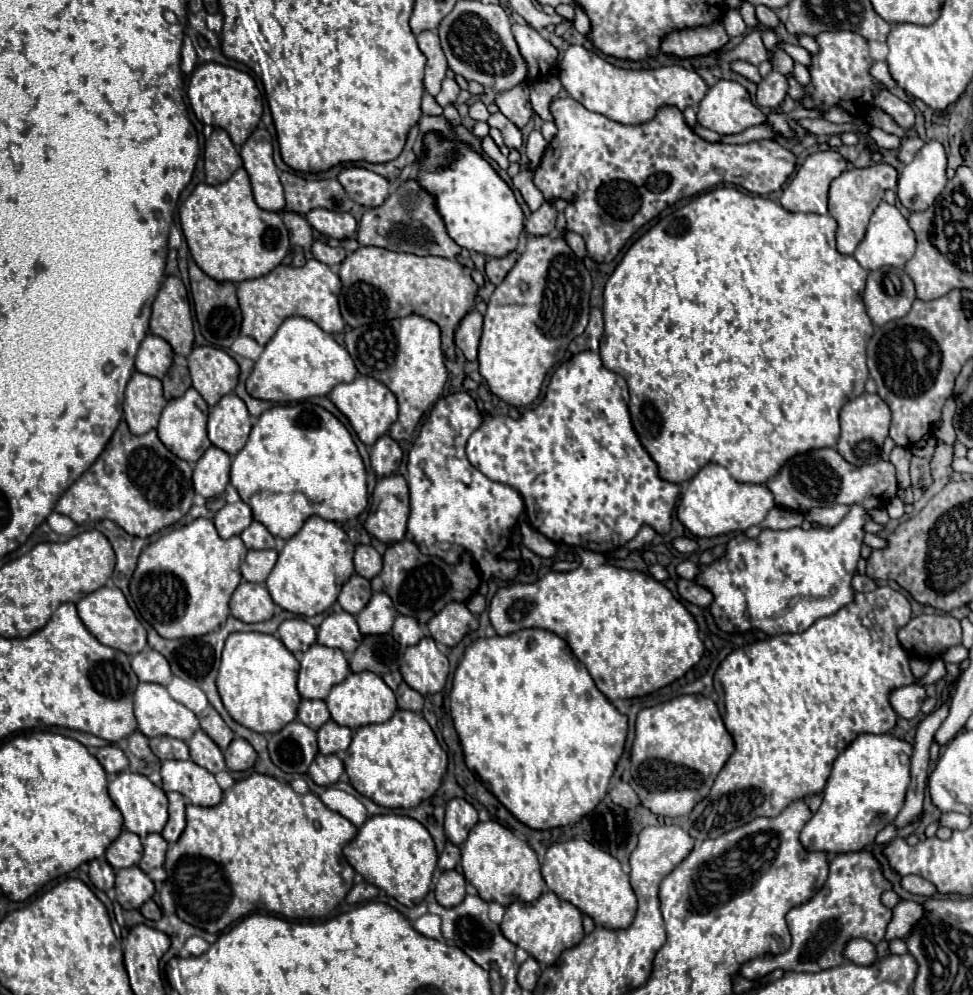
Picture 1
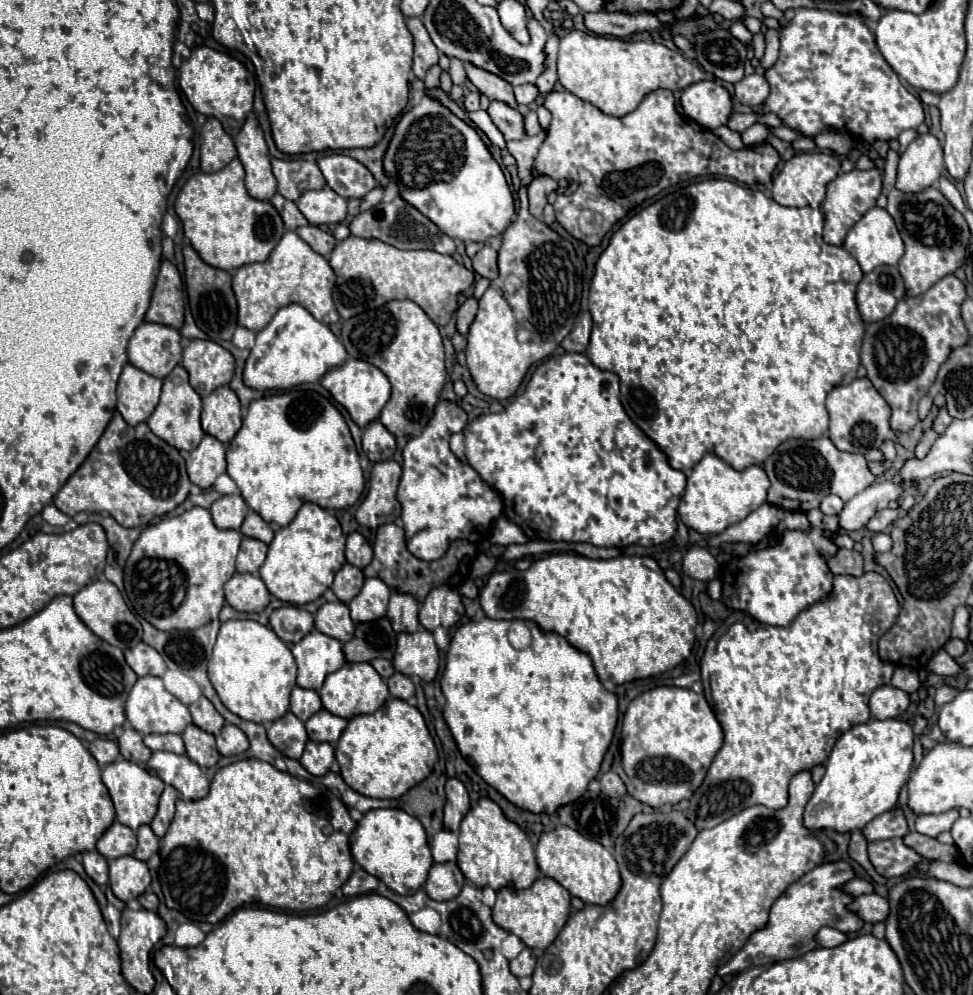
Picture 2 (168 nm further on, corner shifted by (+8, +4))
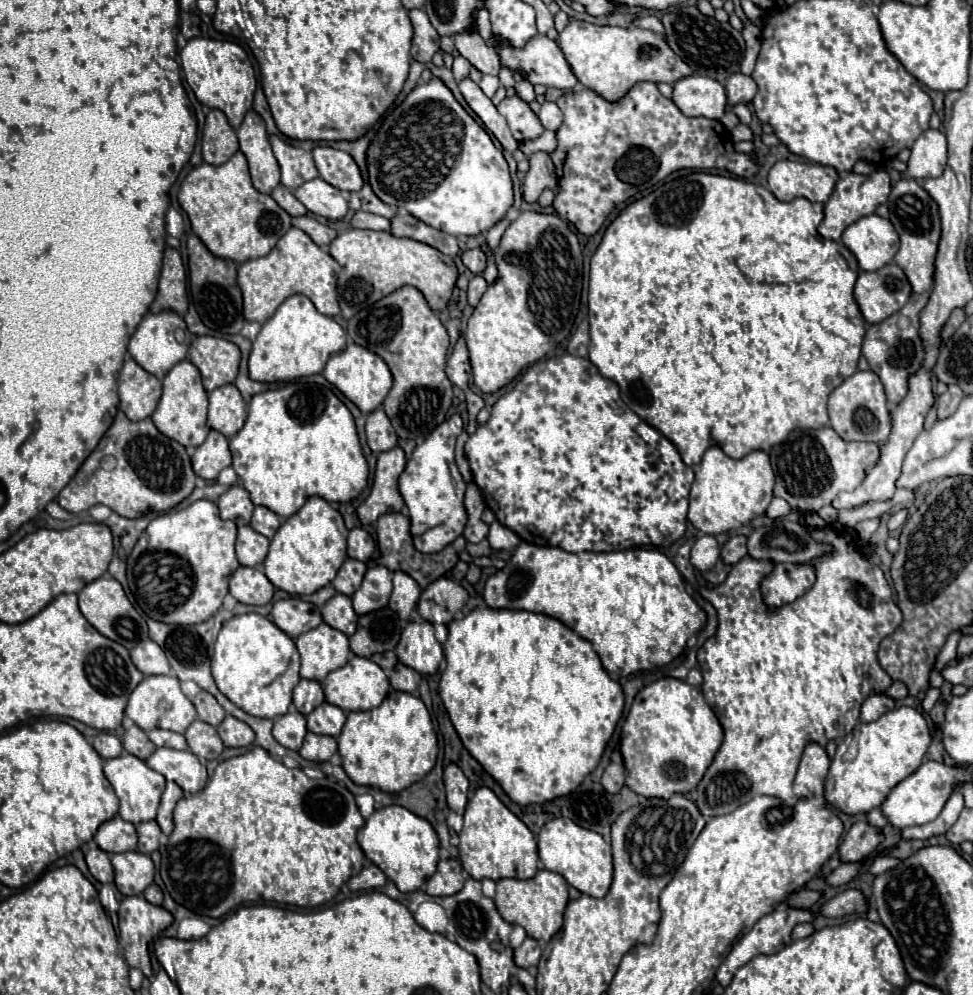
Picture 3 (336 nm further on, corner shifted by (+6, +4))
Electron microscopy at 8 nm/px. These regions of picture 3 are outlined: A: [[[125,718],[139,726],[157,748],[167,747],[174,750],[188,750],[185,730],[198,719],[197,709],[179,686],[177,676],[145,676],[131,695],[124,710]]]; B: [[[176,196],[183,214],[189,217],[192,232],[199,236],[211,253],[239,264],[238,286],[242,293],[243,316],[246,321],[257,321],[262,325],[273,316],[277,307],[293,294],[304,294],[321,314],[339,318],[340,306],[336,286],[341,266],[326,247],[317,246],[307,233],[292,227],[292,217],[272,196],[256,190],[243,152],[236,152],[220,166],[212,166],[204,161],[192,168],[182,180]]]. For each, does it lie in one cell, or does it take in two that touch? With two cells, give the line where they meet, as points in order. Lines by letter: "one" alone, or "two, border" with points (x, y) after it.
A: two, border (146, 732), (149, 729), (162, 728), (171, 729), (183, 734)
B: two, border (292, 227), (265, 255), (247, 259), (239, 264)

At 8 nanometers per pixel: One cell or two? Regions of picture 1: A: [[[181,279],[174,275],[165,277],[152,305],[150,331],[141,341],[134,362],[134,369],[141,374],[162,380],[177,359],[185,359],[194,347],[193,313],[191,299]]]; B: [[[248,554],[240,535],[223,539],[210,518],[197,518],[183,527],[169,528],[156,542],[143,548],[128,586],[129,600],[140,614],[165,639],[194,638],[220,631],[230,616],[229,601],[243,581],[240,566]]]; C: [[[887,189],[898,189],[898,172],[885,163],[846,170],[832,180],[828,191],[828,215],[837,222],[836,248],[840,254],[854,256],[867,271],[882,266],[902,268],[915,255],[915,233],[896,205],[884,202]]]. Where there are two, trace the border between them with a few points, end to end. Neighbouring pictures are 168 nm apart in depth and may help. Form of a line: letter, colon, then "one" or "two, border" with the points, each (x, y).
A: two, border (149, 332), (162, 337), (172, 348), (177, 358)
B: one
C: two, border (883, 201), (870, 215), (864, 235), (852, 255)

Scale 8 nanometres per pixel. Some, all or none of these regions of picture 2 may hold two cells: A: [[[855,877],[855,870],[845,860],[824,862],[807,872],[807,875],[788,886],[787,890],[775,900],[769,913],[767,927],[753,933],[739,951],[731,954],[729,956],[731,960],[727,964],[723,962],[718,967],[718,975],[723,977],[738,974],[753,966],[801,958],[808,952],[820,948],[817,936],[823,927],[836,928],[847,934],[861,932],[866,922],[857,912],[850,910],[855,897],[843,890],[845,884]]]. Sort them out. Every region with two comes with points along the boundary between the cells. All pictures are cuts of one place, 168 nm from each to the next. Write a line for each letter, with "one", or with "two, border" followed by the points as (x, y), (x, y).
A: one

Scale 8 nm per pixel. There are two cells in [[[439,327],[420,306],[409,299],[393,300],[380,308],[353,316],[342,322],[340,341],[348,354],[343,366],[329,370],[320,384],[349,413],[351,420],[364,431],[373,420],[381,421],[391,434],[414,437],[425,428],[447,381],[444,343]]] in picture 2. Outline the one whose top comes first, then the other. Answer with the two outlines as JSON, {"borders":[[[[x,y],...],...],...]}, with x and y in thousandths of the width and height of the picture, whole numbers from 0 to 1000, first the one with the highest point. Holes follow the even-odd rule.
{"borders":[[[[420,301],[398,304],[351,324],[349,343],[358,359],[383,366],[402,385],[402,400],[388,421],[407,439],[430,437],[443,421],[460,379],[454,342],[451,329]]],[[[361,359],[354,363],[353,368],[338,372],[329,382],[329,386],[357,412],[361,422],[373,433],[381,423],[388,422],[392,412],[400,404],[403,396],[402,385],[390,370]]]]}

